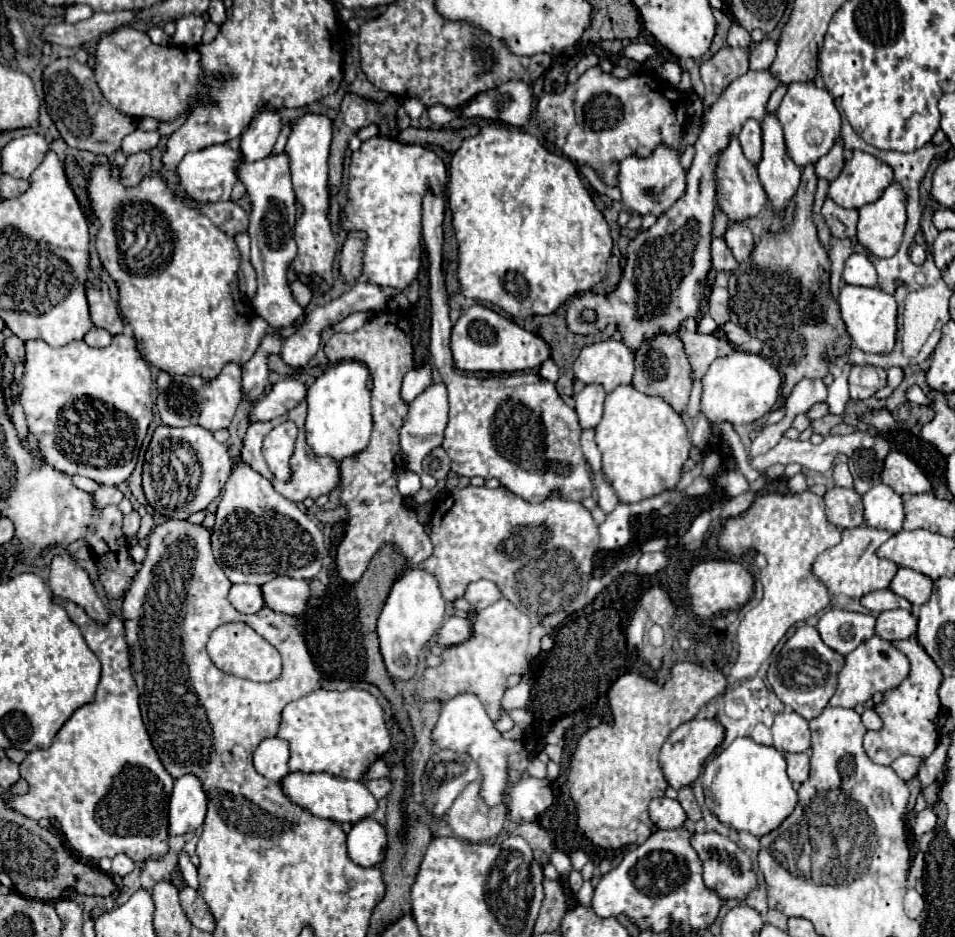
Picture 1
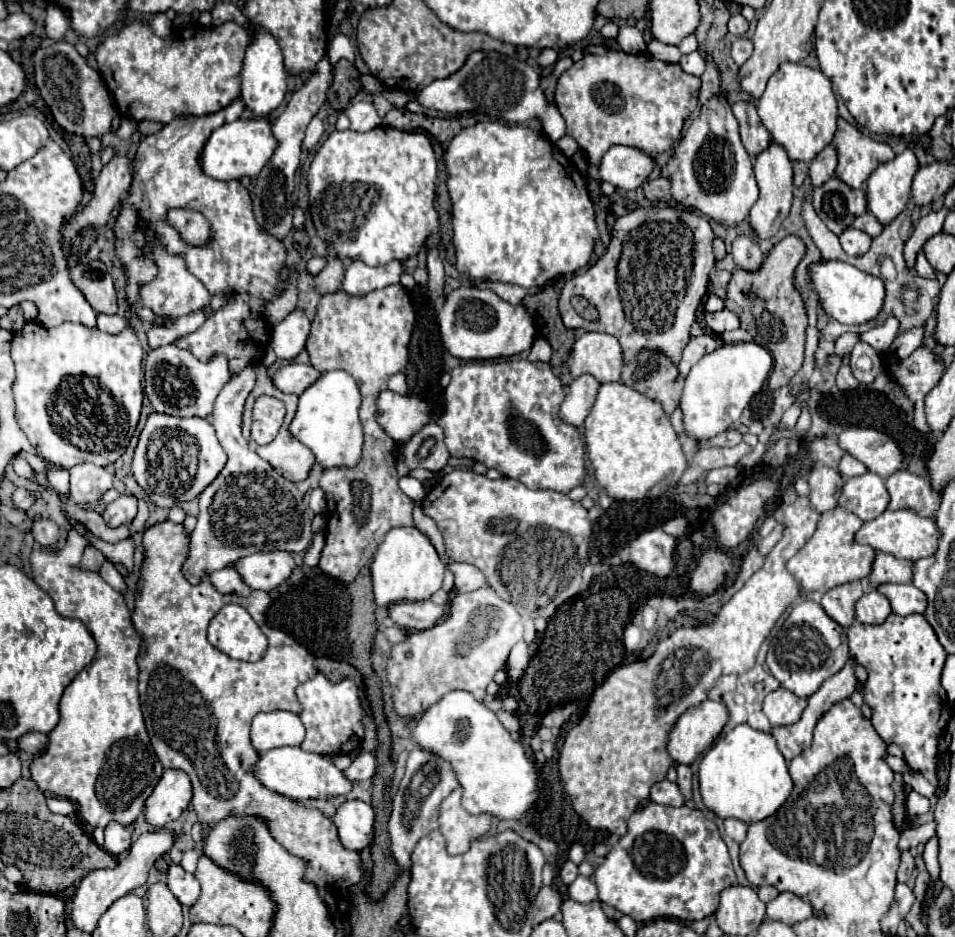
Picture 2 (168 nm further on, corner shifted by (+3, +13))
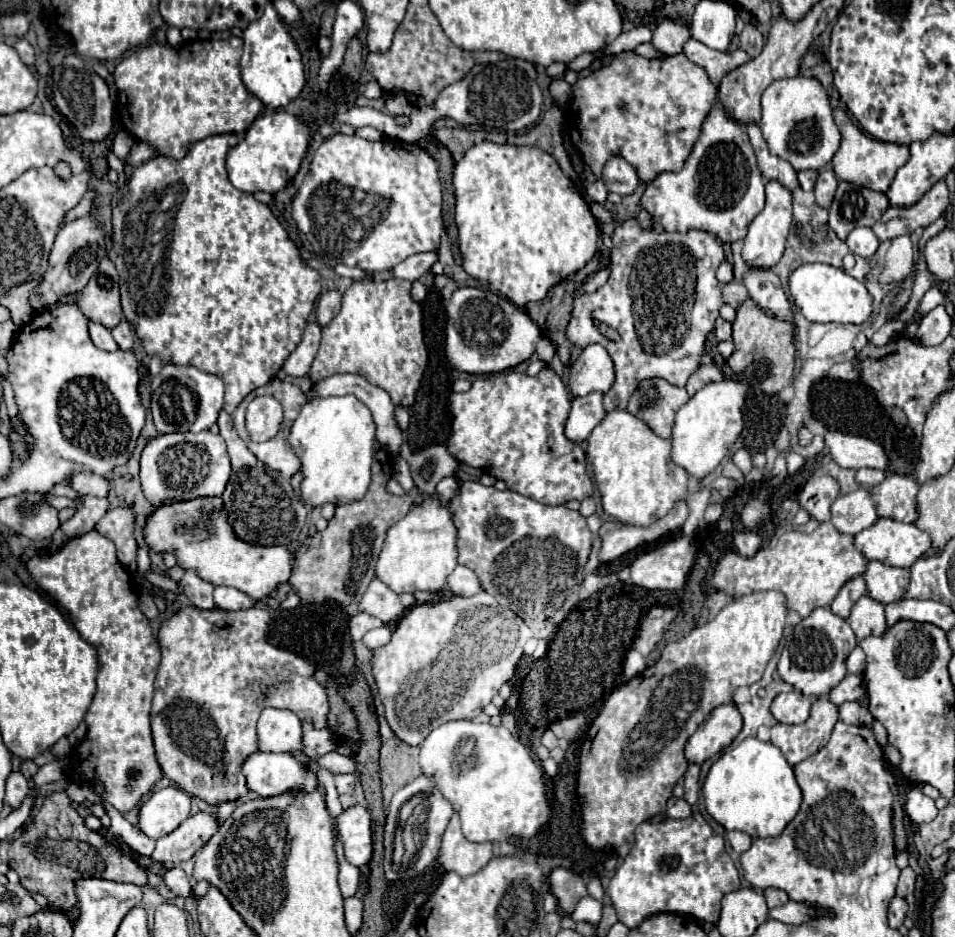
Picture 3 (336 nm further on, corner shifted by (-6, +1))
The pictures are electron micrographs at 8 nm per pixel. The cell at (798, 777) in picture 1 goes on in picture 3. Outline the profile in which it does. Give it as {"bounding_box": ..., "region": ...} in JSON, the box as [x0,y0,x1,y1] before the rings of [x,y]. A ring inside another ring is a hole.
{"bounding_box":[771,697,839,765],"region":[[[819,697],[811,707],[811,715],[801,725],[777,723],[771,729],[771,743],[781,749],[789,765],[797,765],[809,759],[827,745],[835,723],[839,721],[839,705],[831,703],[829,697]]]}

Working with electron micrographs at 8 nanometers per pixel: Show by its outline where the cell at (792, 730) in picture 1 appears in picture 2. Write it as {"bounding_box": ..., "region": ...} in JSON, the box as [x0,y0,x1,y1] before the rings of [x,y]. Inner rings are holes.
{"bounding_box":[762,687,806,725],"region":[[[778,687],[776,691],[766,695],[762,711],[772,725],[790,725],[800,719],[804,707],[806,707],[806,699],[796,697],[792,691],[784,687]]]}

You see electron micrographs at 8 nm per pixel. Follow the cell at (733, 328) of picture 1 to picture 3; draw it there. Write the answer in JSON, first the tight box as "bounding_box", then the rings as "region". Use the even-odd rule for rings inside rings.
{"bounding_box":[715,317,731,341],"region":[[[719,317],[715,321],[715,337],[717,337],[717,341],[731,341],[731,323],[727,323]]]}

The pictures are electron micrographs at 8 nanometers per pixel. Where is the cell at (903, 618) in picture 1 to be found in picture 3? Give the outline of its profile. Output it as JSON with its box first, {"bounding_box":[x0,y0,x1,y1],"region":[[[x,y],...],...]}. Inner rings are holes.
{"bounding_box":[847,597,887,639],"region":[[[861,597],[853,605],[847,621],[859,639],[865,639],[869,635],[883,635],[887,631],[885,607],[881,603],[875,603],[871,597]]]}

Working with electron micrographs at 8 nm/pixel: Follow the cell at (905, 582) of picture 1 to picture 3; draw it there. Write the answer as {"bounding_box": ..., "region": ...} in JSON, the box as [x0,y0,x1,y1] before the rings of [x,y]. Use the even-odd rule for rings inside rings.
{"bounding_box":[863,561,911,605],"region":[[[869,561],[867,571],[863,573],[863,579],[867,583],[869,597],[887,605],[905,595],[911,573],[909,569],[899,569],[879,561]]]}

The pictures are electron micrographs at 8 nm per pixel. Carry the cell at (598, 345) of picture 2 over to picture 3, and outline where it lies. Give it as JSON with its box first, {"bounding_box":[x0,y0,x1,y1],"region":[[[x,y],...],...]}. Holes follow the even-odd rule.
{"bounding_box":[569,345,615,397],"region":[[[589,345],[577,357],[569,371],[569,389],[575,397],[589,395],[593,391],[607,393],[615,383],[615,365],[603,345]]]}

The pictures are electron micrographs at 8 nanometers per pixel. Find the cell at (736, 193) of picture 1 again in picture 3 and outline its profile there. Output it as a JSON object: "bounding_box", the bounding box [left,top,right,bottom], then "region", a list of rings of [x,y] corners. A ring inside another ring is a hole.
{"bounding_box":[641,103,765,243],"region":[[[717,103],[701,127],[701,137],[697,139],[695,147],[691,149],[691,155],[687,157],[681,171],[671,171],[657,175],[655,181],[647,187],[647,191],[641,197],[641,207],[647,209],[665,231],[689,231],[689,229],[701,229],[717,235],[725,243],[733,243],[739,239],[745,239],[749,223],[763,211],[765,207],[765,183],[761,177],[761,171],[757,167],[757,159],[753,153],[753,147],[749,143],[745,125],[731,119],[721,103]]]}

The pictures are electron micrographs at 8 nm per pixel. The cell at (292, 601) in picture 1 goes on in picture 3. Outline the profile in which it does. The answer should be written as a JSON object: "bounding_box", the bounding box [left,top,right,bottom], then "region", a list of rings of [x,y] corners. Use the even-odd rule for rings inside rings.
{"bounding_box":[145,497,291,601],"region":[[[221,497],[213,499],[195,499],[195,501],[183,501],[183,503],[171,503],[155,509],[153,517],[147,521],[145,527],[145,543],[155,549],[157,553],[163,551],[175,551],[177,563],[183,569],[193,569],[201,579],[213,583],[213,585],[229,585],[243,593],[247,593],[251,599],[261,601],[269,597],[279,585],[287,583],[291,577],[291,551],[287,547],[255,547],[235,537],[233,529],[229,527],[227,513],[223,509]]]}

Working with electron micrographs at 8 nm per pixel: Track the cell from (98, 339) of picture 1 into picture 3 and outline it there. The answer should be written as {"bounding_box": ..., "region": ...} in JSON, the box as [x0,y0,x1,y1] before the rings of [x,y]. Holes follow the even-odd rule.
{"bounding_box":[111,321,135,349],"region":[[[121,321],[115,329],[111,329],[111,333],[113,333],[113,339],[117,341],[117,345],[119,345],[119,349],[133,349],[133,341],[135,341],[135,335],[133,335],[133,331],[131,331],[131,325],[127,323],[127,321]]]}

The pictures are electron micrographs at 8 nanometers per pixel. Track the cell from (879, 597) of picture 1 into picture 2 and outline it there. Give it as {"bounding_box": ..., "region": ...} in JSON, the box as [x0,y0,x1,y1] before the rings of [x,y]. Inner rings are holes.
{"bounding_box":[878,583,926,615],"region":[[[884,583],[878,591],[888,597],[892,613],[896,615],[910,615],[910,613],[924,613],[926,611],[926,595],[916,589],[912,583]]]}

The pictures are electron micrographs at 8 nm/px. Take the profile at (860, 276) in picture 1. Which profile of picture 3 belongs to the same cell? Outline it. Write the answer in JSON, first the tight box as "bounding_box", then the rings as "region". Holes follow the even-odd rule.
{"bounding_box":[845,227,879,259],"region":[[[859,227],[859,229],[851,231],[851,235],[847,237],[845,243],[855,255],[865,257],[865,259],[873,257],[879,247],[879,239],[875,237],[875,233],[869,227]]]}

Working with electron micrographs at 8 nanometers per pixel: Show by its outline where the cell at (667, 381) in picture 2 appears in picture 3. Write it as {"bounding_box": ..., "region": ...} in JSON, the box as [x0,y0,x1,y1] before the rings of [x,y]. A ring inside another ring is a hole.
{"bounding_box":[627,379,689,437],"region":[[[645,379],[629,399],[627,411],[643,419],[659,437],[671,437],[677,411],[689,401],[685,389],[667,383],[665,379]]]}

